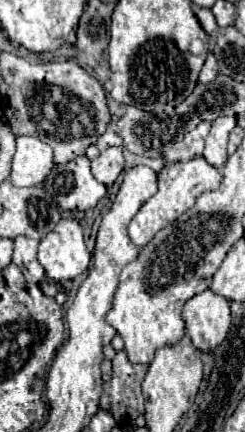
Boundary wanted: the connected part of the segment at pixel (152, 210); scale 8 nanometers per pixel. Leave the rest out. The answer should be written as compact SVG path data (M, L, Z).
M194 157L190 161L178 161L178 163L168 163L160 173L158 173L158 191L156 195L152 195L142 207L140 211L136 213L136 217L130 221L128 225L128 235L132 239L132 243L136 247L144 247L162 227L170 225L172 221L176 221L182 213L186 213L196 197L200 193L206 193L206 191L214 191L218 189L222 181L222 175L218 169L214 169L212 165L206 163L204 157Z

